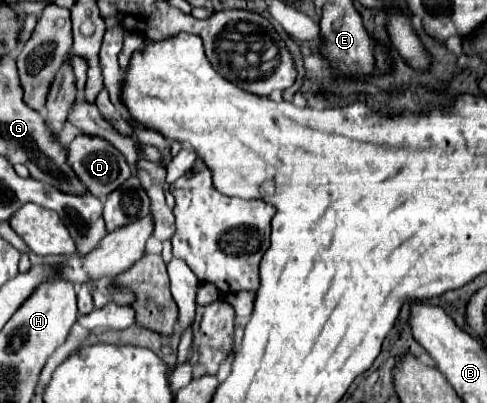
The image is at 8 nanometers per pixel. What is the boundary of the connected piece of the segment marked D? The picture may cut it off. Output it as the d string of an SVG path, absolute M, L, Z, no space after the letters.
M86 134L76 136L66 146L66 156L68 156L68 164L72 166L76 176L82 180L82 184L86 184L88 194L92 194L100 200L104 200L110 192L120 188L132 176L132 168L124 160L124 156L110 142L106 142L98 136L86 136Z

